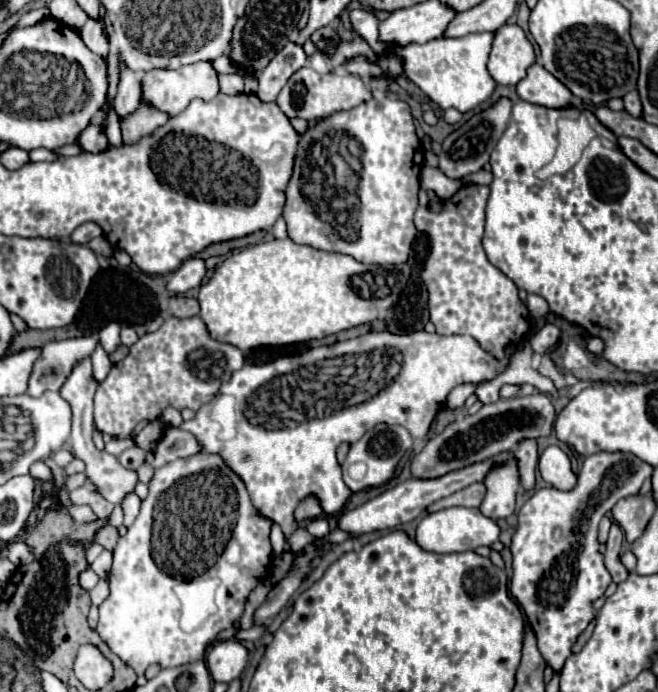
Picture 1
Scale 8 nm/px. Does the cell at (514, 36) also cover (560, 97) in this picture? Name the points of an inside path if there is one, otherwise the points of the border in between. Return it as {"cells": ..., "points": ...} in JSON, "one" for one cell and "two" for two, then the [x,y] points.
{"cells":"two","points":[[515,86],[522,79],[524,79],[524,77],[526,77],[528,67],[530,67],[532,63],[535,63],[537,61]]}

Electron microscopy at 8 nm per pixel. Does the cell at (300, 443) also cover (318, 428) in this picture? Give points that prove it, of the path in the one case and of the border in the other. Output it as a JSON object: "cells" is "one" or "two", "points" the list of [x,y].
{"cells":"one","points":[[310,439]]}

